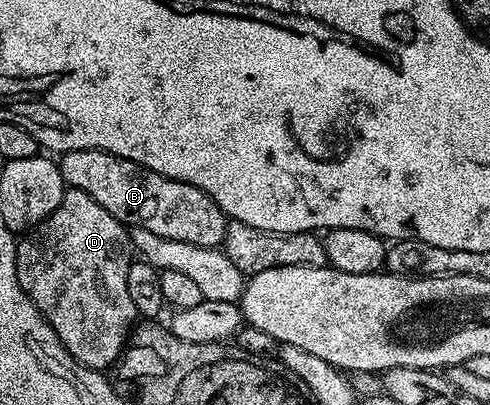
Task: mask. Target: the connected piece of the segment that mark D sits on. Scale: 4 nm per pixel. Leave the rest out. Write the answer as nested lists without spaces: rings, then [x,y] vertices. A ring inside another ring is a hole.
[[[65,188],[64,198],[60,206],[43,223],[27,230],[16,241],[16,274],[18,275],[18,283],[22,287],[22,291],[34,303],[36,310],[48,320],[50,327],[56,332],[58,339],[66,347],[66,351],[70,356],[80,365],[86,366],[87,369],[97,371],[107,370],[107,365],[108,368],[115,366],[120,359],[120,354],[124,351],[125,343],[128,342],[128,338],[138,321],[134,302],[130,300],[130,291],[126,291],[126,271],[132,266],[133,260],[134,250],[130,240],[130,233],[124,222],[114,219],[114,215],[110,215],[110,211],[106,211],[106,207],[94,203],[94,199],[90,199],[90,195],[86,195],[86,191],[78,191],[77,189]]]

